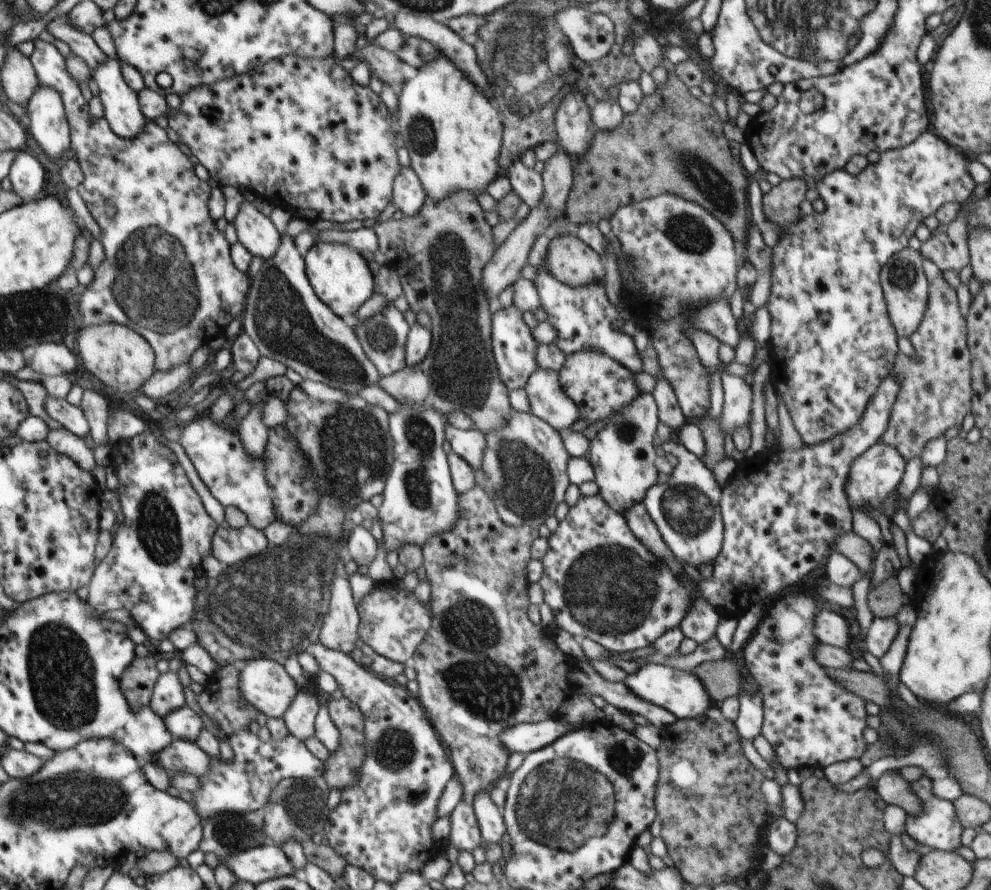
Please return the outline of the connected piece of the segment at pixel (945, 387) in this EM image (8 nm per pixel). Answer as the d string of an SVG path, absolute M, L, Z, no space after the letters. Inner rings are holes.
M924 260L925 270L929 282L929 301L924 318L916 332L909 336L920 362L914 362L908 356L898 352L895 365L890 373L896 373L901 380L901 389L891 410L888 430L881 436L878 443L886 443L897 448L900 454L908 462L915 456L920 456L926 443L940 434L945 434L949 428L962 426L966 414L972 412L972 387L971 387L971 354L967 345L967 321L958 305L956 291L948 286L943 277L943 271L931 260Z

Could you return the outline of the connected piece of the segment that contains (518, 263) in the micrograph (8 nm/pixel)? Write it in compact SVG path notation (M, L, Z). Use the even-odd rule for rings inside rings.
M562 148L545 162L545 169L541 173L543 178L544 192L541 201L529 210L509 236L495 250L492 260L485 264L481 287L487 294L491 312L494 314L499 308L499 294L507 287L516 282L520 277L520 271L528 265L529 254L533 244L544 235L548 226L565 214L565 204L573 187L573 161Z

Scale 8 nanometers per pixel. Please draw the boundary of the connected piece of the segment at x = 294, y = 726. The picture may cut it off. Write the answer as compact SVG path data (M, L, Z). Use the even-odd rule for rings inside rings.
M300 690L283 716L289 734L303 743L315 737L315 720L319 708L314 694Z

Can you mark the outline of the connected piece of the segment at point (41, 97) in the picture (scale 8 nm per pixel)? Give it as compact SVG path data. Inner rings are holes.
M39 85L27 112L29 133L50 158L63 162L62 152L70 148L71 136L61 94L55 88Z

